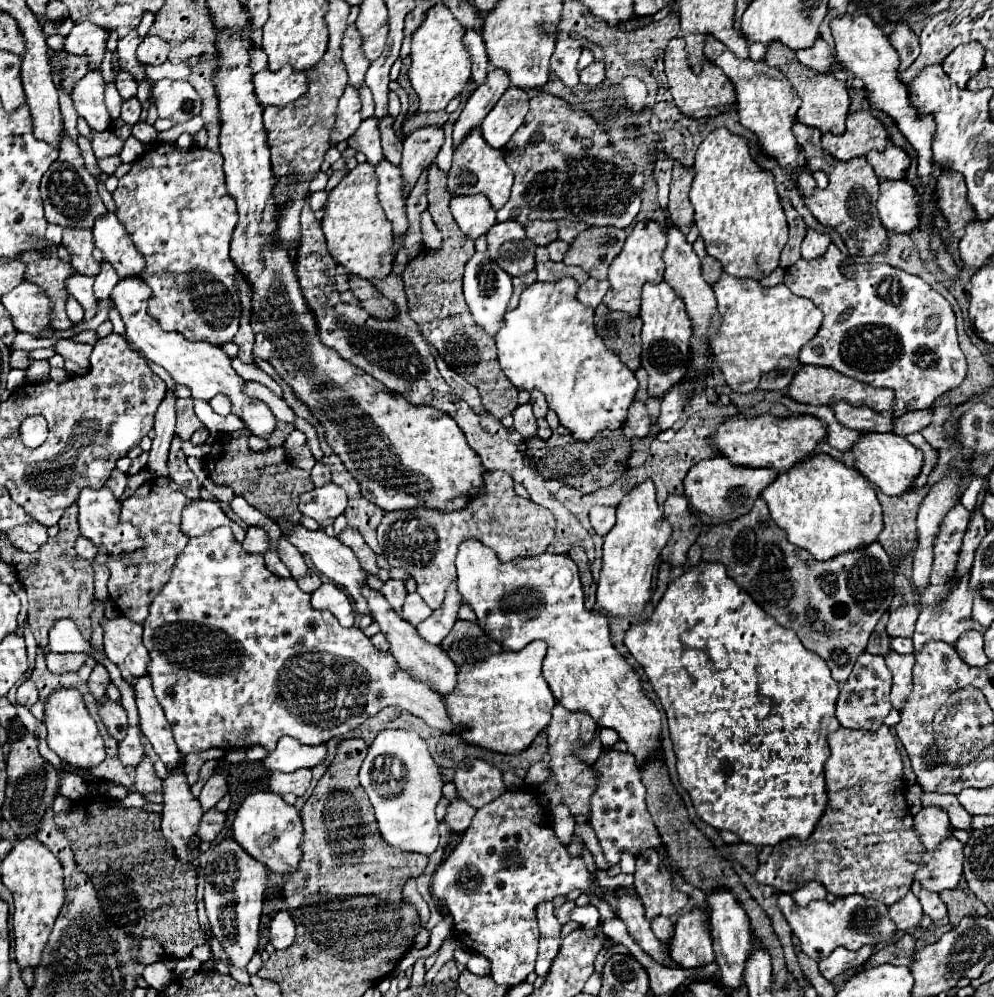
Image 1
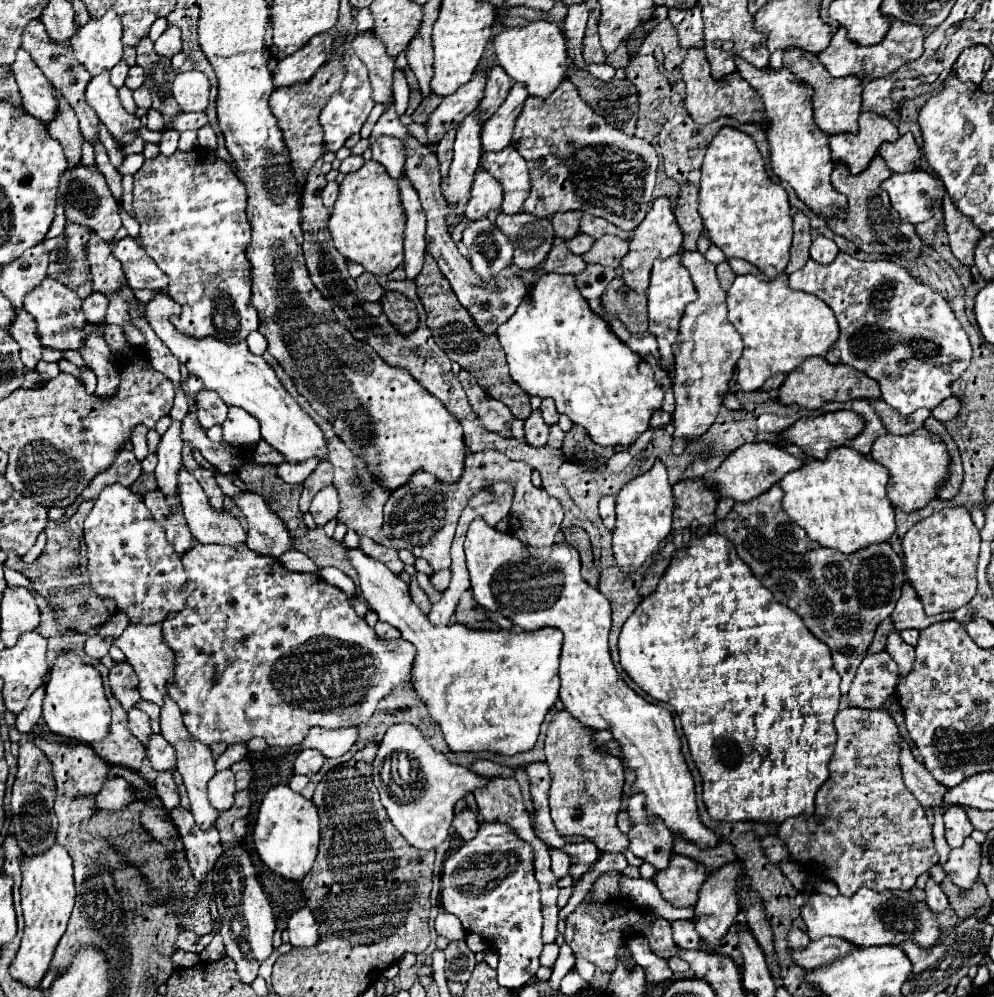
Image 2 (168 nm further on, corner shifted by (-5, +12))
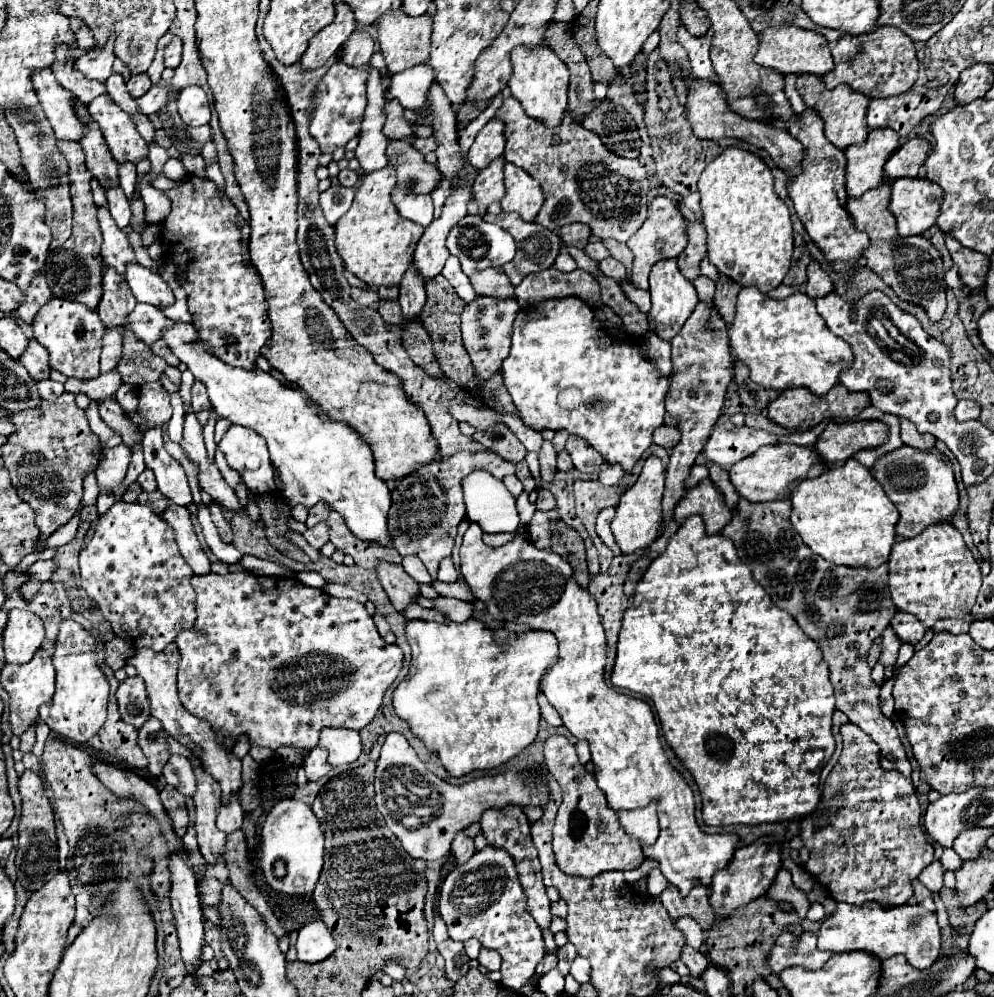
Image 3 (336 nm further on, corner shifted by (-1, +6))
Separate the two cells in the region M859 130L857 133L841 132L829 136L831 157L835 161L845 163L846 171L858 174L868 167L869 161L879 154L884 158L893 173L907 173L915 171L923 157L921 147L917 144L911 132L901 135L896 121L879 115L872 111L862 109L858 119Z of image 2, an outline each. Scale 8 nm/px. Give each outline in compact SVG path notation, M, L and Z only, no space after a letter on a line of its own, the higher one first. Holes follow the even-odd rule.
M862 109L857 133L841 132L829 136L831 157L845 163L846 171L858 174L868 167L883 143L900 138L896 121L872 111Z
M911 132L901 135L894 142L883 143L878 154L893 173L915 171L924 155Z

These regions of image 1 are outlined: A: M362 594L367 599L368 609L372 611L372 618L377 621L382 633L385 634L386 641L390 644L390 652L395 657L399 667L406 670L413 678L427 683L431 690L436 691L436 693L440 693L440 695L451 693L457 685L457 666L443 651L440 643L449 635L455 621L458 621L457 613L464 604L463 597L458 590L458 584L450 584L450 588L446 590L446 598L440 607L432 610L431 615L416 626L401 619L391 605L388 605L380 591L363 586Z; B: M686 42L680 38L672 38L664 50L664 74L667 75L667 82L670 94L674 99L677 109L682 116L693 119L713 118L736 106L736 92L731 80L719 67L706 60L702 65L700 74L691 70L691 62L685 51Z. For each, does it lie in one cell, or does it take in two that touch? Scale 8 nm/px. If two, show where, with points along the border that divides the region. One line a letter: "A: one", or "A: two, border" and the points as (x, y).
A: two, border (416, 626), (415, 630), (425, 640), (439, 644)
B: one

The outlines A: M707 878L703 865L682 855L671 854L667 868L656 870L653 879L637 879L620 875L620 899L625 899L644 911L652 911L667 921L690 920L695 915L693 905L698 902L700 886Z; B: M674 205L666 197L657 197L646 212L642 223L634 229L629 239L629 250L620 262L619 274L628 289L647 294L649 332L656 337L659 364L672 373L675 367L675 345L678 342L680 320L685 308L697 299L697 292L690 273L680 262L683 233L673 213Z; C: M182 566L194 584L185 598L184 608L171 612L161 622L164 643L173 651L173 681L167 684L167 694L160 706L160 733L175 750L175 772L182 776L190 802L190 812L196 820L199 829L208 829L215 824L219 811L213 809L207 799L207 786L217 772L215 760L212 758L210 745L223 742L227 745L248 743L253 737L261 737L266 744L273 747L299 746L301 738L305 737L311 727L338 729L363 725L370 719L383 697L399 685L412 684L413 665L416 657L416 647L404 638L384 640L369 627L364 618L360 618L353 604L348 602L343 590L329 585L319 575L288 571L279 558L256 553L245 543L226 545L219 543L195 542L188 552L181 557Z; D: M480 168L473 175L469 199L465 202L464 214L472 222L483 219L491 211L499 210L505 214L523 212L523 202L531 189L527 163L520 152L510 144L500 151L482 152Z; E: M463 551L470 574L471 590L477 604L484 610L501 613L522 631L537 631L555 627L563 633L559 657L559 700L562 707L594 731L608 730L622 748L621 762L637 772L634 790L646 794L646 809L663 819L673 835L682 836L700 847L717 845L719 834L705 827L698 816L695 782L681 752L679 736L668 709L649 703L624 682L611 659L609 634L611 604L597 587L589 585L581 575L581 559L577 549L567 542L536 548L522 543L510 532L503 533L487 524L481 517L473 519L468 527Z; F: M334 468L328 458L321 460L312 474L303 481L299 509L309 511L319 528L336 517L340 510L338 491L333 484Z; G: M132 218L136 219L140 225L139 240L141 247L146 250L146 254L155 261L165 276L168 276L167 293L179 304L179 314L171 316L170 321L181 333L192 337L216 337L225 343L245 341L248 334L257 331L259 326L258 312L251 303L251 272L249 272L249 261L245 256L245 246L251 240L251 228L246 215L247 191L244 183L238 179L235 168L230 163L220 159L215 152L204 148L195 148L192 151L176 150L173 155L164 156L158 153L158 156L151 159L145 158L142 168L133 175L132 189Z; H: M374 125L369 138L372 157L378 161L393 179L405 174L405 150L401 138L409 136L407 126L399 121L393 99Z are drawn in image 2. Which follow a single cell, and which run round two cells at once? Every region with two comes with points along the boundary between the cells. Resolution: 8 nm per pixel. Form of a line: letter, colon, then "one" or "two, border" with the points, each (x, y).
A: two, border (653, 879), (659, 893), (670, 904), (677, 907), (692, 907)
B: two, border (678, 254), (658, 259), (652, 265), (647, 293)
C: two, border (168, 693), (181, 713), (185, 729), (195, 738), (209, 745)
D: two, border (481, 165), (502, 189), (500, 210)
E: one
F: two, border (332, 484), (321, 487), (313, 495), (308, 507), (309, 510)
G: one
H: two, border (400, 138), (389, 134), (381, 134), (371, 142)

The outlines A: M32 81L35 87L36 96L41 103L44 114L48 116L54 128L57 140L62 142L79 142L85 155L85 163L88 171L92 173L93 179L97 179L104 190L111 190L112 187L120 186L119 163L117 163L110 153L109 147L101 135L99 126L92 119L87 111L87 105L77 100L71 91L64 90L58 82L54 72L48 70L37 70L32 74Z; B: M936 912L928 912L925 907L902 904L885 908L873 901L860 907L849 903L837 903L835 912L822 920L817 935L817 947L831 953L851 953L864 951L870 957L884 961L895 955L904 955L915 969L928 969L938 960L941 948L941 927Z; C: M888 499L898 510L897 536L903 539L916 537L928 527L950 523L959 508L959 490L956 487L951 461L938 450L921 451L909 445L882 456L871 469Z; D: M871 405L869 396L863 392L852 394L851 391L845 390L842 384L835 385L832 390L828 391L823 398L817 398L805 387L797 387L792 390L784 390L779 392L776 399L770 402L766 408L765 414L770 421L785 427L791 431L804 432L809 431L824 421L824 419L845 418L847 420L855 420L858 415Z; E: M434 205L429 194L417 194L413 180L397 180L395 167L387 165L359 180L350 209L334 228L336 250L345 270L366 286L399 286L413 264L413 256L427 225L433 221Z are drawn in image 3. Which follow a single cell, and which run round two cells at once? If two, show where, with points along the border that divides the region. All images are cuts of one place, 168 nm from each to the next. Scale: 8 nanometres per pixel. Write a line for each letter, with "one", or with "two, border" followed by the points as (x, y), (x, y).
A: two, border (78, 101), (76, 103), (77, 115), (84, 122), (86, 128), (79, 142)
B: one
C: one
D: one
E: two, border (398, 181), (390, 193), (391, 201), (397, 212), (404, 218), (417, 222), (424, 228)

